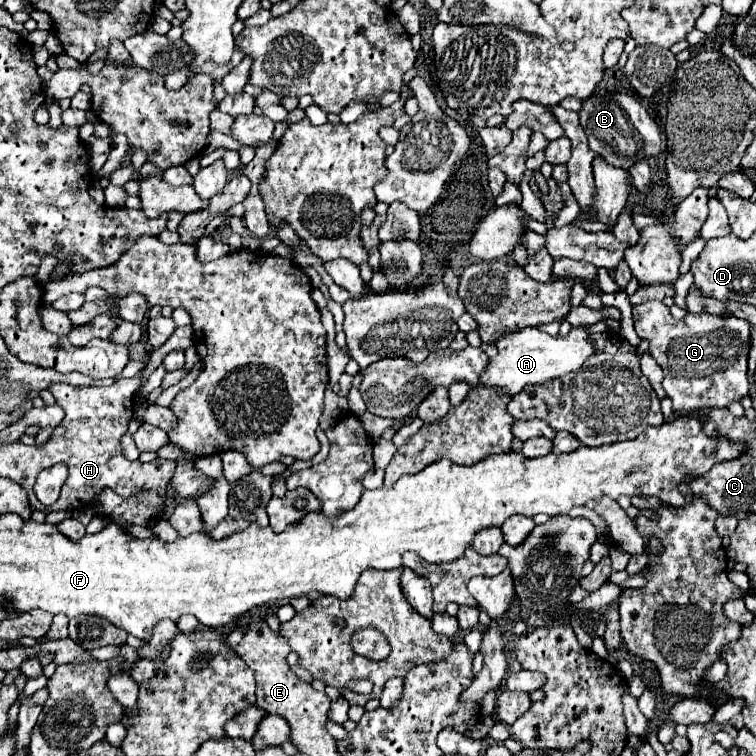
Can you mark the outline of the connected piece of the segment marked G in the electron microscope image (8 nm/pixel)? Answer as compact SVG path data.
M648 301L634 307L634 327L642 339L650 343L650 355L664 371L662 387L666 395L672 399L674 411L678 413L696 413L716 407L728 407L732 401L740 401L748 395L748 347L750 347L750 331L752 325L746 319L738 319L734 315L720 317L712 313L688 313L688 317L676 321L670 315L670 309L662 301Z

